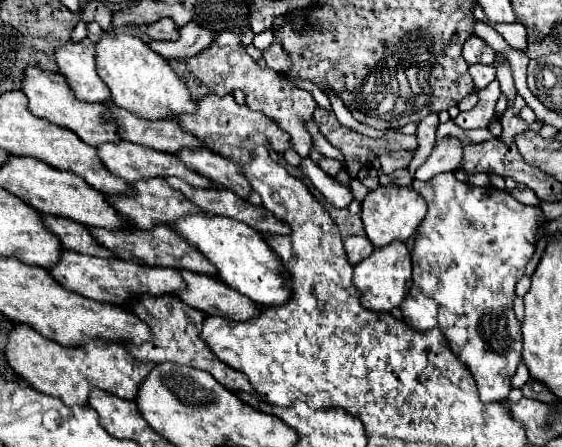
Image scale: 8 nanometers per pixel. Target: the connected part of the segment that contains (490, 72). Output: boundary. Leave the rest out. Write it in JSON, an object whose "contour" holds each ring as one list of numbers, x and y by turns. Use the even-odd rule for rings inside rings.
{"contour":[[472,64,470,66,470,74,474,78,476,88,486,88,486,84,490,84,496,78,496,68,492,64]]}

